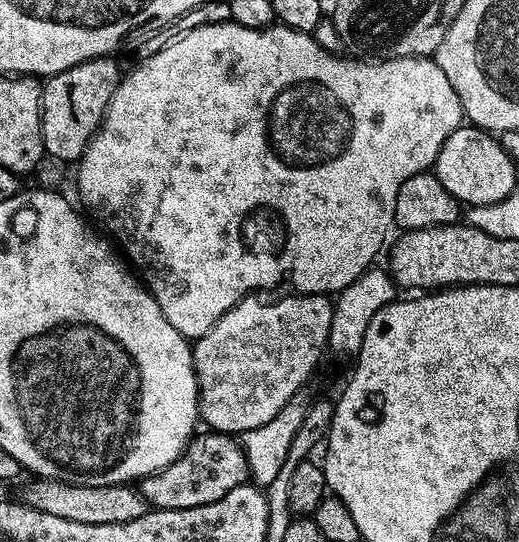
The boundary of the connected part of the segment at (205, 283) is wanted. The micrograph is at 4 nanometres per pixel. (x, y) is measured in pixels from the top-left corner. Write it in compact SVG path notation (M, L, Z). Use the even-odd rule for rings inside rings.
M232 20L206 22L204 24L193 24L193 27L182 38L177 38L174 42L167 43L162 50L157 50L150 58L143 59L130 74L128 71L122 77L121 83L115 88L115 92L105 109L105 119L98 126L97 133L89 141L83 156L76 163L77 190L81 193L82 200L85 201L86 207L84 206L84 209L86 211L89 209L110 230L108 233L112 235L115 242L115 237L117 237L118 243L116 242L116 245L123 251L124 257L135 267L140 281L144 283L149 293L152 294L153 299L159 304L163 316L167 316L171 328L175 328L185 338L190 340L201 338L241 299L250 297L254 292L261 292L257 290L269 290L272 286L279 285L280 282L289 281L293 285L290 287L299 294L328 294L333 296L345 290L348 285L376 263L373 261L376 260L377 253L380 252L381 245L384 244L385 237L389 234L389 229L394 229L395 196L399 196L399 188L403 184L403 180L407 180L416 174L426 173L436 163L447 136L451 136L451 132L455 132L463 124L463 111L459 96L455 92L455 88L451 88L451 80L447 80L443 68L432 57L403 58L400 56L385 56L380 60L362 60L357 56L340 58L341 56L340 53L325 50L321 47L314 40L312 34L304 34L280 24L266 26L263 30L256 30L255 28L243 28Z

